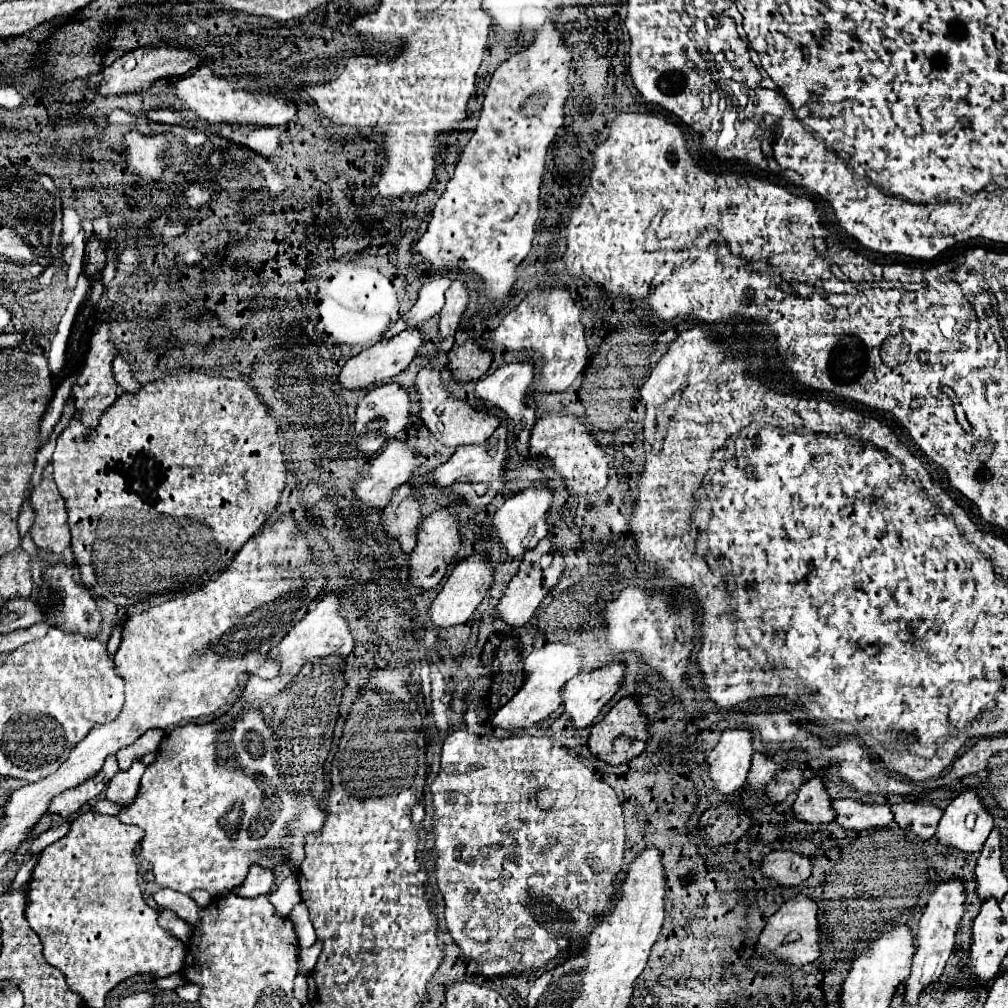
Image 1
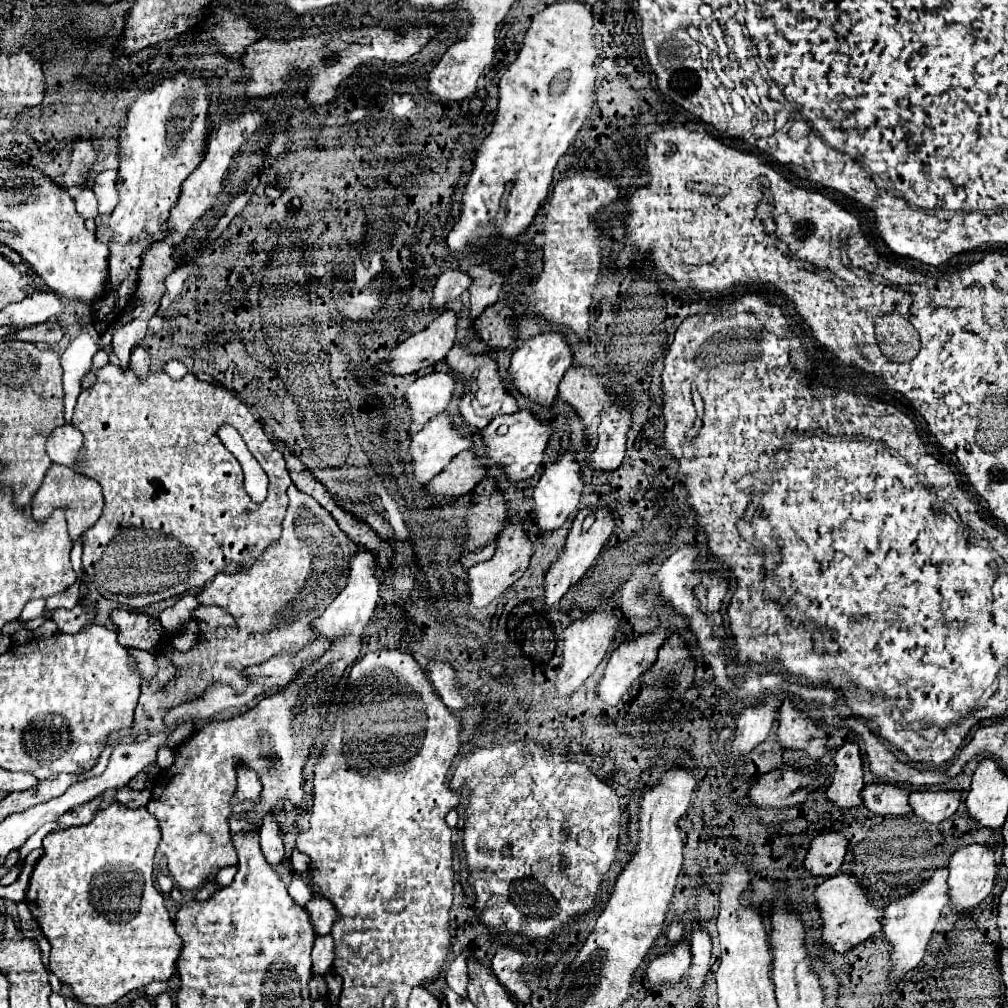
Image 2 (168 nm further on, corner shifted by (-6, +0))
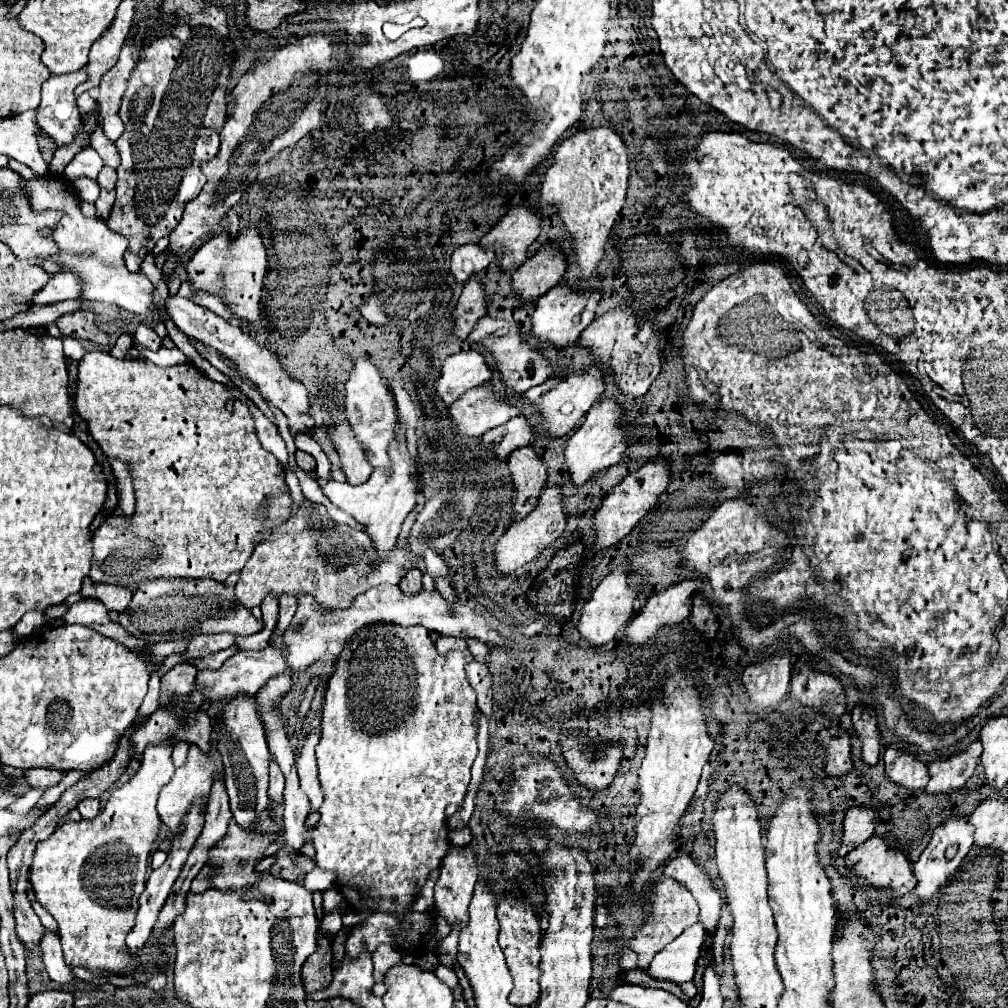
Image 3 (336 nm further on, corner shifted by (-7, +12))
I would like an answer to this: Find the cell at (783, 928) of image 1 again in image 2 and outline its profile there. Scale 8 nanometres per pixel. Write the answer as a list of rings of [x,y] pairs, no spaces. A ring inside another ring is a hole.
[[[837,874],[823,884],[819,884],[813,892],[813,904],[823,920],[823,946],[831,952],[847,952],[857,944],[865,942],[869,936],[879,932],[879,920],[883,916],[883,908],[875,906],[873,900],[865,894],[861,884],[851,874]]]

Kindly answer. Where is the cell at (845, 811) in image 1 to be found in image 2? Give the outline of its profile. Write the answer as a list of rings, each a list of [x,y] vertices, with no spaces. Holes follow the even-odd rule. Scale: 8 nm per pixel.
[[[871,784],[861,790],[861,800],[865,808],[879,816],[909,814],[911,808],[909,808],[907,798],[909,798],[907,790],[897,788],[897,786],[887,786],[887,784]]]

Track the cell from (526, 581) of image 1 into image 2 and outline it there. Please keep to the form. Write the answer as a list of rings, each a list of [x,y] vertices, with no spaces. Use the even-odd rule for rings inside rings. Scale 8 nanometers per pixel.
[[[583,508],[571,524],[571,530],[567,534],[565,540],[565,548],[563,552],[557,556],[555,562],[551,562],[551,566],[545,570],[545,582],[543,582],[543,590],[545,590],[545,602],[543,606],[549,608],[553,606],[557,600],[561,600],[561,596],[569,590],[569,586],[573,586],[585,572],[587,568],[593,564],[593,560],[597,558],[597,554],[601,552],[601,548],[605,546],[605,542],[609,540],[609,536],[613,534],[615,524],[613,524],[613,516],[609,510],[605,508]]]

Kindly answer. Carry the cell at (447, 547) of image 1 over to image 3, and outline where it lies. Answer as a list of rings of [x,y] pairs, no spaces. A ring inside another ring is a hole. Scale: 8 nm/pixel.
[[[530,446],[514,450],[508,458],[508,468],[514,474],[514,486],[518,494],[514,510],[518,512],[518,518],[524,518],[530,510],[536,508],[540,494],[546,488],[548,468]]]

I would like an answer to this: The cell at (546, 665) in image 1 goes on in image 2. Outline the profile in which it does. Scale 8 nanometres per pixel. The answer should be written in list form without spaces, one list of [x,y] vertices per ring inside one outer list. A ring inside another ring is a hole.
[[[589,614],[587,618],[581,618],[573,622],[565,632],[563,632],[563,652],[561,652],[561,664],[557,666],[557,676],[555,676],[555,696],[557,698],[569,698],[575,694],[585,680],[595,672],[599,662],[605,658],[613,638],[615,638],[615,626],[617,618],[609,614]]]

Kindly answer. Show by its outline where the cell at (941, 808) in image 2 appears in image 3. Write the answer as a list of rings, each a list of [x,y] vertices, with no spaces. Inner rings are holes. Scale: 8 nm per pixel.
[[[976,740],[962,752],[956,752],[948,758],[934,760],[928,766],[930,782],[928,782],[926,790],[936,794],[936,792],[950,792],[950,790],[962,788],[966,784],[966,780],[972,776],[980,754],[982,754],[982,742]]]

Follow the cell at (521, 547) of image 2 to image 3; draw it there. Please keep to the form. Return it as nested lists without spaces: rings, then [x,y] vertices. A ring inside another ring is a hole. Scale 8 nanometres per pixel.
[[[548,486],[538,502],[538,506],[522,520],[514,522],[508,532],[496,542],[494,546],[494,556],[496,556],[496,570],[500,570],[502,574],[508,574],[520,566],[524,566],[526,562],[534,560],[546,546],[550,546],[554,540],[558,540],[566,528],[566,520],[568,520],[568,510],[564,506],[564,494],[560,490],[560,486]]]

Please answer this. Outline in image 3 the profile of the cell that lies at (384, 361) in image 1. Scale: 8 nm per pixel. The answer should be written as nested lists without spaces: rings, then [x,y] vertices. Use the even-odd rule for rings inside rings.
[[[472,276],[464,290],[462,290],[462,296],[456,304],[456,312],[454,312],[454,332],[458,338],[466,338],[476,322],[480,318],[486,316],[486,292],[484,292],[484,286],[482,286],[482,280],[478,276]]]

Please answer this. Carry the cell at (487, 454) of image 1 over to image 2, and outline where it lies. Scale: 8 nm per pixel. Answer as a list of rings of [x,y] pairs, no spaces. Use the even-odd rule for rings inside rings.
[[[519,410],[509,416],[497,416],[489,426],[481,430],[481,440],[485,444],[485,460],[487,462],[501,462],[501,460],[511,460],[501,466],[505,478],[509,482],[521,482],[527,480],[535,474],[543,460],[545,446],[549,442],[551,428],[539,424],[529,410]]]

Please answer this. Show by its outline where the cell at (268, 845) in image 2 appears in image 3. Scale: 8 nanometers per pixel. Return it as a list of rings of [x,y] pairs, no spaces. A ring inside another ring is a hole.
[[[272,758],[270,760],[270,788],[268,788],[268,796],[270,796],[270,804],[274,804],[274,808],[282,806],[282,792],[284,792],[284,774],[282,774],[278,762]]]

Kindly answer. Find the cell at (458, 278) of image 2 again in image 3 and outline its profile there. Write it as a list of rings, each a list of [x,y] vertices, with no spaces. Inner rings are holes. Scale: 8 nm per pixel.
[[[478,242],[464,244],[452,252],[452,274],[460,282],[468,282],[472,274],[482,272],[492,260],[496,252],[492,248],[482,248]]]

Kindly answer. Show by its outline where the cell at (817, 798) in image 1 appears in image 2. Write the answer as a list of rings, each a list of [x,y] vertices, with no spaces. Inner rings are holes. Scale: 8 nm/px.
[[[847,742],[833,758],[835,772],[827,786],[827,800],[837,808],[855,808],[861,804],[859,792],[863,788],[863,764],[859,746]]]

